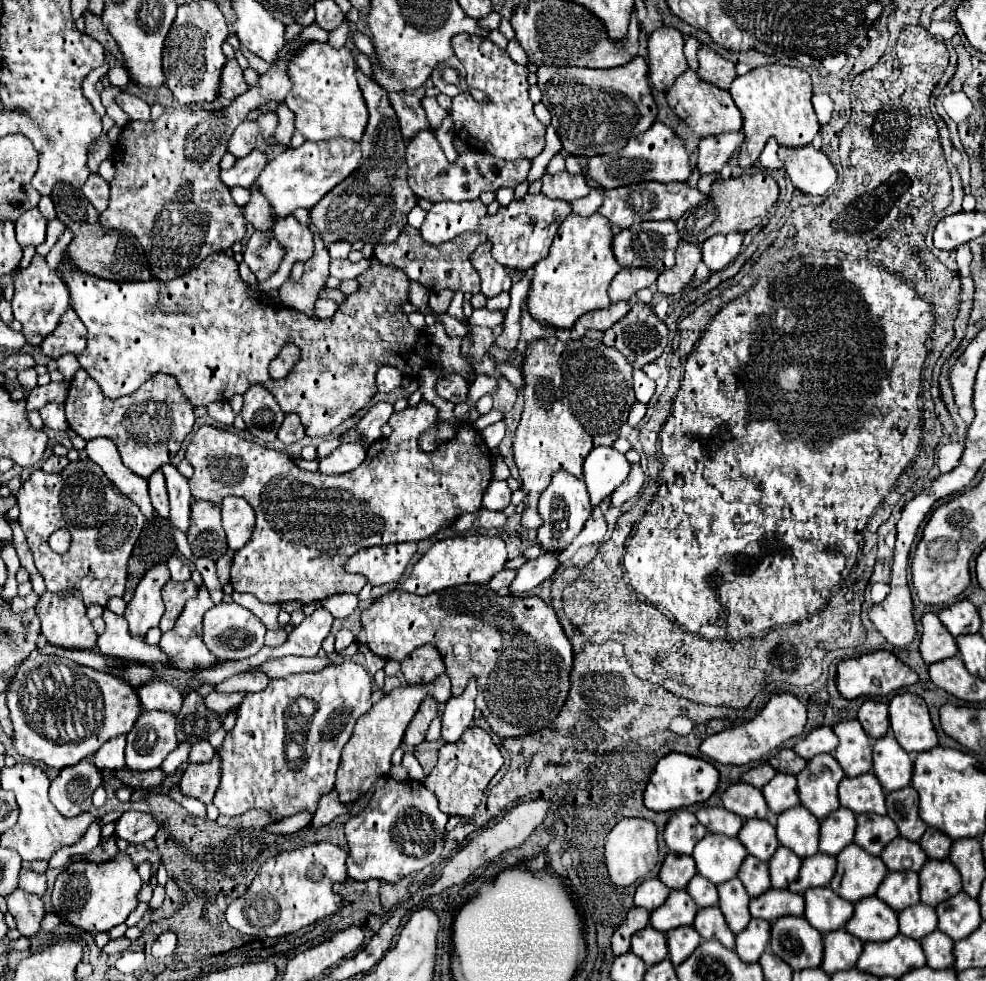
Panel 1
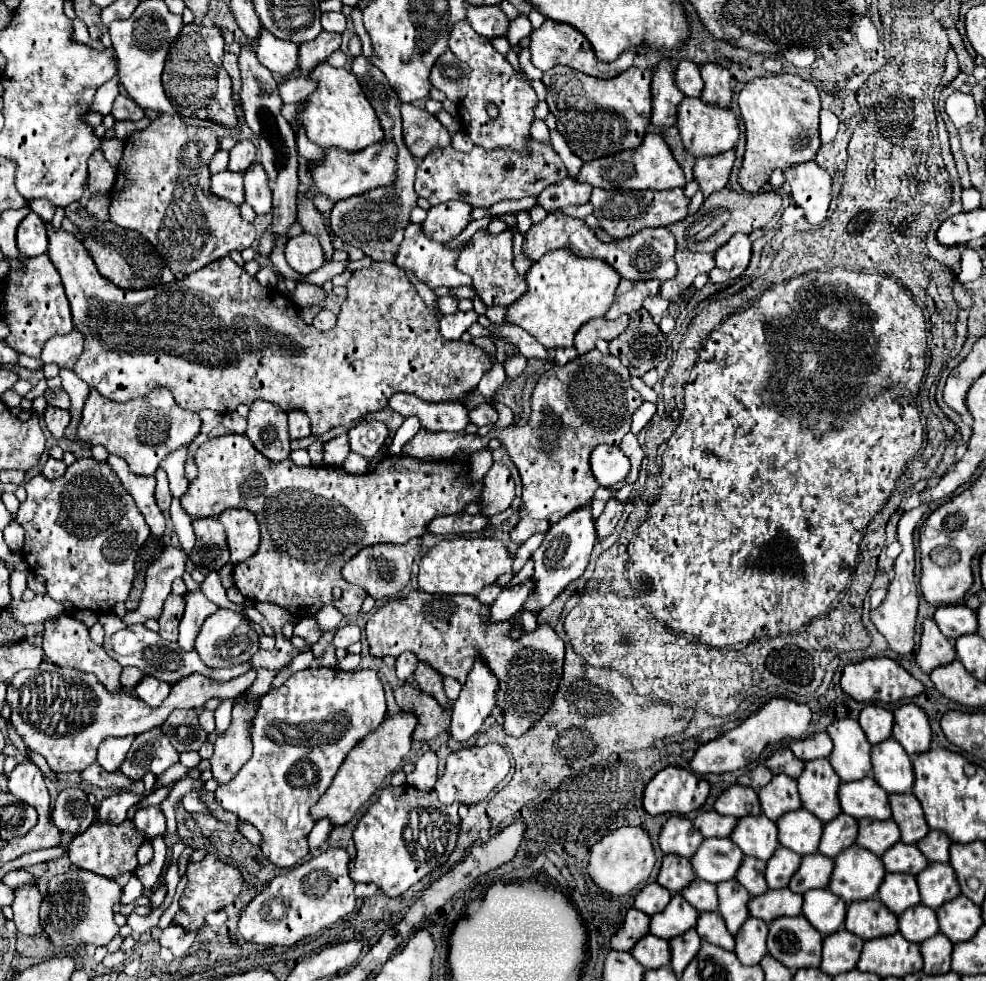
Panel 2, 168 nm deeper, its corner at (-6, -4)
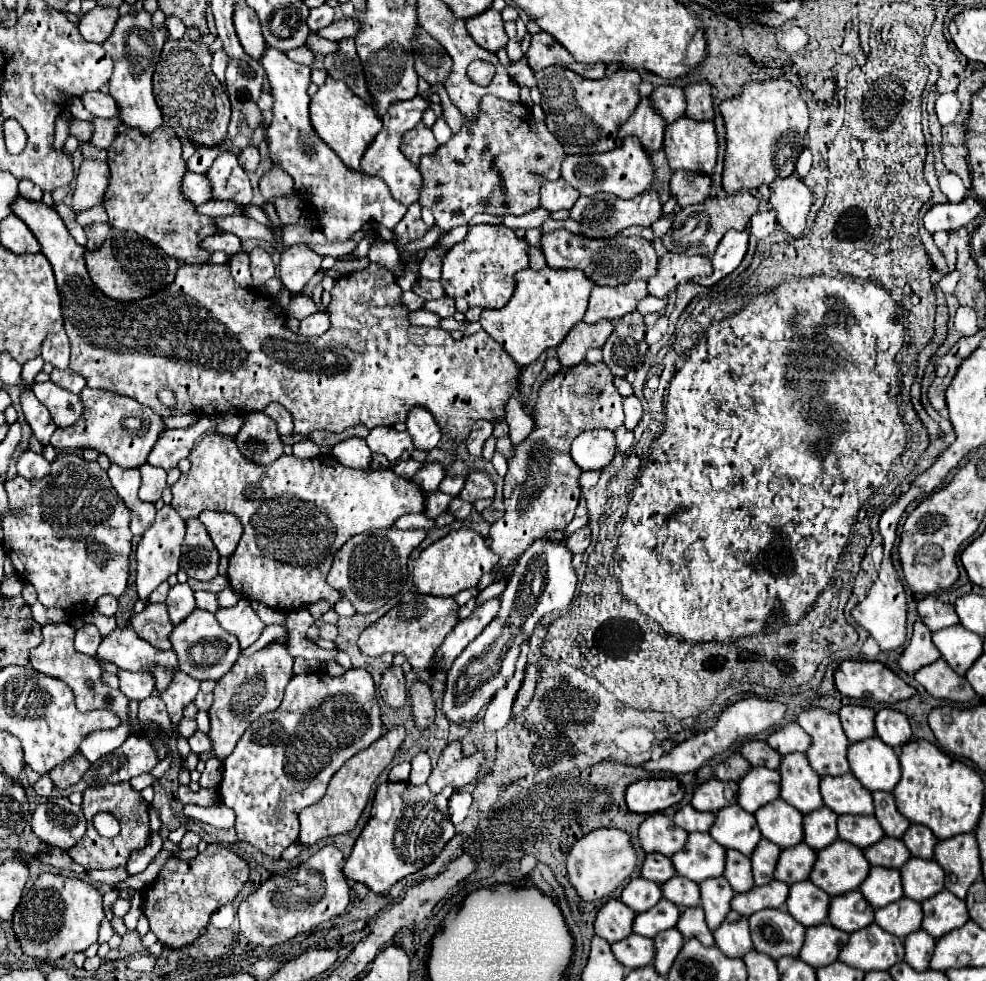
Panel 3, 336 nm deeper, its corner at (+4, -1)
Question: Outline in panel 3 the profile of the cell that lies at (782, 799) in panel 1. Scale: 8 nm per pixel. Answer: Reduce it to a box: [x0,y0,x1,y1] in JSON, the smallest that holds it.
[737,766,779,812]

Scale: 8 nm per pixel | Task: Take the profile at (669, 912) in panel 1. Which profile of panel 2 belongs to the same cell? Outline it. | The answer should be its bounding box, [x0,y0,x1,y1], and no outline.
[649,893,699,939]

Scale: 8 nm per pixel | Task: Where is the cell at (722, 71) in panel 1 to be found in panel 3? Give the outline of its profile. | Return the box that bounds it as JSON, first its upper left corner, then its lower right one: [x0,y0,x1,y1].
[685,82,713,120]

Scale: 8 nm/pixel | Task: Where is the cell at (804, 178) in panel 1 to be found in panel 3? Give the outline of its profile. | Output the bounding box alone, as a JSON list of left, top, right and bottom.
[769,176,813,236]

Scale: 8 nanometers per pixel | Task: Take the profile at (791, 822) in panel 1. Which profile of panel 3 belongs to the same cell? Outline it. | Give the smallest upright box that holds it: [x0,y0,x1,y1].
[753,800,803,848]

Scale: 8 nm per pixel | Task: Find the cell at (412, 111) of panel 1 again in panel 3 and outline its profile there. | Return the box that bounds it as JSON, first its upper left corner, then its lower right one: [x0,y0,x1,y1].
[401,122,439,166]

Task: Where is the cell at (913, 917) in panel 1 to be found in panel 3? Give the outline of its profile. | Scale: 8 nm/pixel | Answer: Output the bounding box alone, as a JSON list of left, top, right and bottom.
[875,896,923,938]

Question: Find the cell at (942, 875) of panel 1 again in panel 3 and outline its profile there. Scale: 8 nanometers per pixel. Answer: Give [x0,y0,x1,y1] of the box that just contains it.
[899,858,945,902]

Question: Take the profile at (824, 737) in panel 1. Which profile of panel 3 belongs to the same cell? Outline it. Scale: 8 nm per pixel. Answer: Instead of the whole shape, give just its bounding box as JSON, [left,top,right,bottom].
[767,722,811,756]

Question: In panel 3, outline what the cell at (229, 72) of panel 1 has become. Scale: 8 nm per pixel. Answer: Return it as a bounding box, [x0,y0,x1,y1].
[213,50,227,82]

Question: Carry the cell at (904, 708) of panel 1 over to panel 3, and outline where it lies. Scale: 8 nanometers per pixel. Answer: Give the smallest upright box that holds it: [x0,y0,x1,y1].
[875,708,911,748]

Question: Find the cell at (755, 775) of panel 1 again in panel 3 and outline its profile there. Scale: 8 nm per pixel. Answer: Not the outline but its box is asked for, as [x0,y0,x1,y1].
[715,754,749,782]

